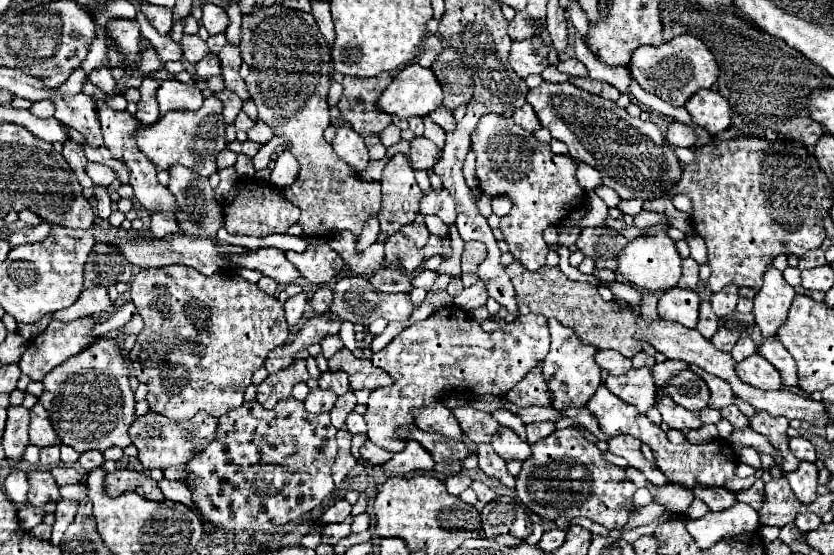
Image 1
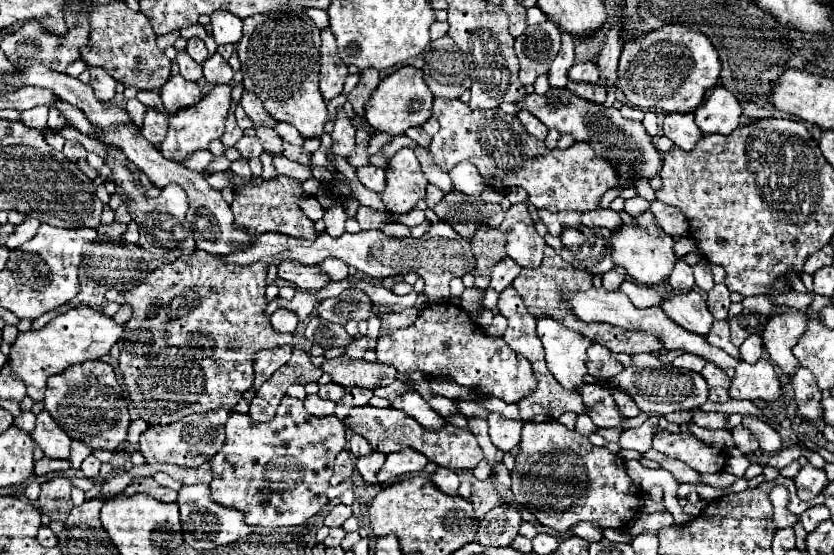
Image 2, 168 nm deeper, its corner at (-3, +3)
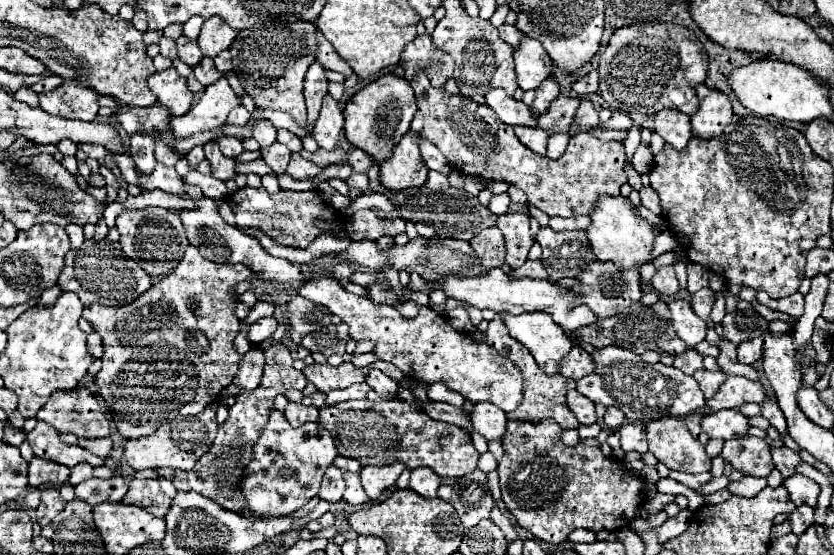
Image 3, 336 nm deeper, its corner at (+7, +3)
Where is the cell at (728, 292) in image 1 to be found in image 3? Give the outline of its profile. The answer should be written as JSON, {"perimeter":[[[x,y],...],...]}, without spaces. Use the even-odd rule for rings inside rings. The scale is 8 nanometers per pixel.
{"perimeter":[[[707,287],[699,289],[697,293],[691,293],[691,307],[701,319],[709,317],[709,313],[713,309],[713,303],[715,303],[715,293]]]}

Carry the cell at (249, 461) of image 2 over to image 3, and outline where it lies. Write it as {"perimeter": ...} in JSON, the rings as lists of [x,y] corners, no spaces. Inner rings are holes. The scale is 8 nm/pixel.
{"perimeter":[[[271,411],[269,423],[253,449],[253,459],[251,459],[249,467],[245,469],[245,481],[239,487],[239,491],[245,497],[247,507],[259,517],[291,515],[293,511],[301,509],[309,499],[313,499],[319,493],[321,479],[335,457],[337,457],[337,447],[333,447],[333,437],[329,435],[329,431],[325,431],[325,427],[321,427],[319,423],[305,423],[305,427],[293,429],[293,427],[289,427],[289,421],[283,417],[283,413]]]}

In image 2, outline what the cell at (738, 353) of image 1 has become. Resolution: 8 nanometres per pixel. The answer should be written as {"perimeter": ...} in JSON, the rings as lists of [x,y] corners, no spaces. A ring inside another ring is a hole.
{"perimeter":[[[751,335],[743,341],[743,345],[739,347],[741,359],[747,363],[755,363],[761,355],[763,355],[763,341],[759,335]]]}

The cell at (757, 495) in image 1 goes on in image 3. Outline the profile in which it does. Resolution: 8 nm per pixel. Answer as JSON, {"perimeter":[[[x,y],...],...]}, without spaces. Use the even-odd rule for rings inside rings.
{"perimeter":[[[627,423],[619,429],[621,433],[621,449],[623,451],[647,451],[647,437],[645,437],[645,425],[643,423]]]}

